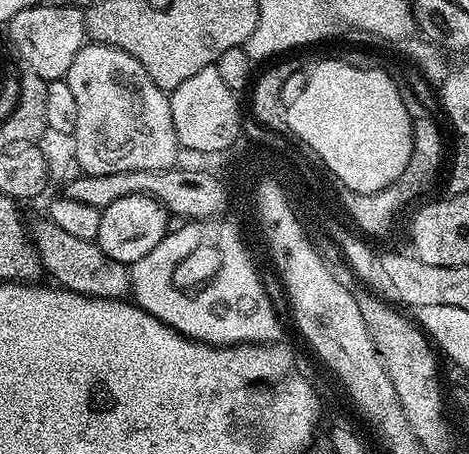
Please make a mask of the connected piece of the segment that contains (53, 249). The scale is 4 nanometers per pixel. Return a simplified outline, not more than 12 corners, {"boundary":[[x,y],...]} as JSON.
{"boundary":[[42,217],[32,238],[57,286],[97,299],[131,294],[129,266]]}

